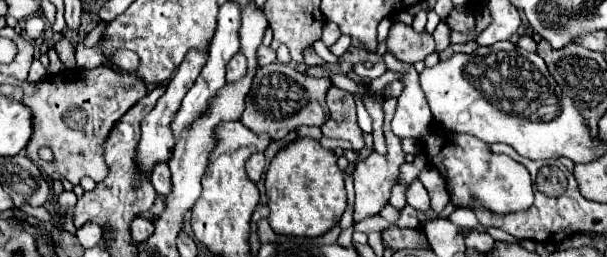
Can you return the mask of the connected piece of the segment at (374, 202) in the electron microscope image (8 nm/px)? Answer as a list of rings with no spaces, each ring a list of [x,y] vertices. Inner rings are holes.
[[[389,97],[383,101],[383,111],[384,111],[384,122],[385,125],[385,143],[387,143],[387,153],[381,155],[381,153],[371,153],[365,161],[357,163],[355,167],[355,211],[353,211],[353,219],[355,223],[367,219],[367,217],[373,217],[377,215],[383,205],[387,203],[389,199],[389,193],[391,193],[391,187],[397,179],[397,173],[399,173],[399,165],[405,161],[405,153],[401,149],[401,139],[395,137],[391,130],[391,121],[395,114],[395,105],[397,105],[397,98]]]

